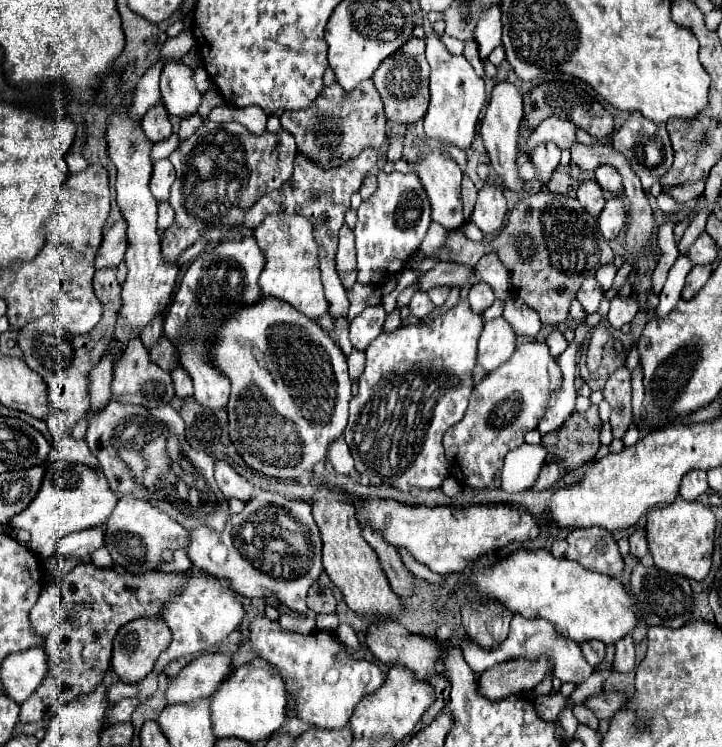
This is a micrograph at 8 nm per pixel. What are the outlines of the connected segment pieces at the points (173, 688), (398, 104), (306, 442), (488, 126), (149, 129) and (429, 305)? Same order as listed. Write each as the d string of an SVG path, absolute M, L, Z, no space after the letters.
M201 655L187 663L167 685L167 703L191 703L211 697L229 673L231 659L225 655Z
M411 37L393 57L387 57L383 65L373 73L373 83L385 103L385 117L395 123L411 125L419 121L429 107L429 65L425 61L425 41Z
M261 297L255 305L237 311L227 325L223 325L217 333L217 339L213 343L213 351L211 351L211 359L213 363L231 379L231 399L229 399L229 435L233 445L237 447L239 455L245 459L245 463L269 477L277 477L277 479L299 479L299 475L303 471L313 471L313 467L317 463L323 463L327 459L327 451L329 445L339 439L343 435L343 429L347 427L347 411L349 411L349 399L351 399L351 379L347 375L347 359L343 357L343 351L339 349L339 345L327 335L325 329L321 329L321 325L317 325L315 321L309 321L309 317L303 317L303 313L297 313L295 309L291 309L291 305L273 299L273 297Z
M497 81L497 85L491 91L491 97L487 101L487 109L485 109L485 117L481 121L481 137L483 137L483 145L487 149L487 155L491 159L493 169L503 177L503 183L507 189L519 191L523 187L523 179L517 175L515 171L515 157L519 153L519 125L523 119L523 101L521 101L521 93L517 91L517 87L509 81Z
M163 103L149 107L149 111L141 119L141 129L149 141L163 141L173 133L169 115L167 115L167 109Z
M419 291L419 293L415 293L413 297L411 297L411 303L409 303L409 311L411 311L411 315L415 315L417 319L423 319L423 317L427 317L431 311L433 311L433 301L427 297L427 293L423 293L423 291Z

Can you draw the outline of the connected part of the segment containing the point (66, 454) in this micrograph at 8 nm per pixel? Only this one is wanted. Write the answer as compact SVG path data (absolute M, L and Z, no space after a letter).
M49 403L49 431L55 437L55 445L51 451L51 461L69 461L69 463L83 463L87 467L99 469L99 461L97 457L89 451L87 443L83 439L75 439L67 433L67 429L63 429L63 425L59 425L59 409L55 409L55 405Z

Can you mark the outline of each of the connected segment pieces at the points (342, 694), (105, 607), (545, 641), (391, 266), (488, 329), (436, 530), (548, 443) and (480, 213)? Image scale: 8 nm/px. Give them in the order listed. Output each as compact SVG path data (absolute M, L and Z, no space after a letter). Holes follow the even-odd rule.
M259 615L249 625L249 641L255 655L271 663L285 681L287 695L293 701L295 717L303 723L321 729L341 729L349 723L353 709L383 685L383 675L377 665L355 659L339 645L335 633L315 629L309 635L283 631L277 621Z
M77 565L73 571L63 575L59 581L63 593L63 619L57 621L55 629L45 639L43 649L49 655L49 675L35 689L31 697L21 703L19 721L33 723L45 719L47 713L57 713L63 705L77 701L91 689L103 683L109 671L113 637L125 623L139 617L155 617L169 597L183 585L183 577L175 573L143 573L143 575L121 575L115 569ZM129 589L129 595L123 597Z
M515 615L513 621L511 621L511 631L507 635L507 639L497 647L497 649L491 649L491 651L485 651L481 649L479 645L471 643L469 639L461 641L461 649L463 649L463 657L467 661L467 665L479 675L487 669L491 669L495 663L505 663L505 661L511 661L511 659L529 659L529 661L537 661L541 657L545 657L549 663L551 663L551 671L557 679L561 679L563 683L567 681L575 681L575 683L581 683L585 679L589 679L593 675L593 667L589 667L589 663L585 661L583 653L581 653L581 647L567 639L567 637L561 637L551 623L543 621L543 619L525 619L521 615Z
M415 171L411 173L377 173L379 187L377 191L361 203L355 227L355 243L357 243L357 269L359 283L379 283L381 273L399 273L407 259L417 253L429 223L431 223L431 203L427 201L427 193L423 191L423 183Z
M503 317L485 321L485 327L479 339L477 365L481 365L485 371L497 369L501 363L505 363L511 357L511 353L515 351L515 345L517 345L515 333Z
M361 497L357 507L357 521L393 545L395 549L405 549L417 563L429 567L439 575L449 575L453 571L463 571L471 561L483 553L491 553L505 547L511 541L533 539L539 533L535 519L527 511L513 511L509 505L469 505L469 507L425 507L425 505L405 505L399 501L369 499Z
M591 405L585 413L573 413L557 431L543 435L541 443L547 447L547 461L559 461L567 471L593 461L599 447L601 431L599 407Z
M487 183L477 197L471 221L483 231L483 233L495 233L503 227L507 215L507 199L501 185Z

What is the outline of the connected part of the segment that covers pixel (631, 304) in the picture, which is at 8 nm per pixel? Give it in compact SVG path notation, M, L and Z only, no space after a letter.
M613 299L611 301L611 309L609 309L609 323L615 327L615 329L621 329L623 325L631 323L635 313L637 313L639 305L635 301L621 301L621 299Z

